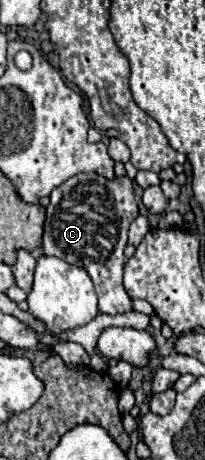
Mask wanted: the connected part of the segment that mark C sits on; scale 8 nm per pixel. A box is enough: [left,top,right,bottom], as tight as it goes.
[43,173,139,315]

